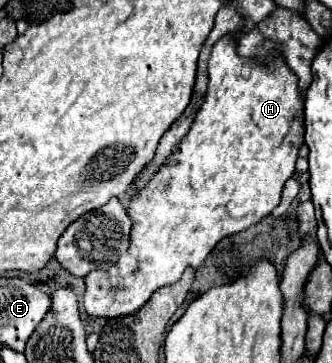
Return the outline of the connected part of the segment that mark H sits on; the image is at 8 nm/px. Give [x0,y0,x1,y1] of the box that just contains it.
[83,37,303,319]

